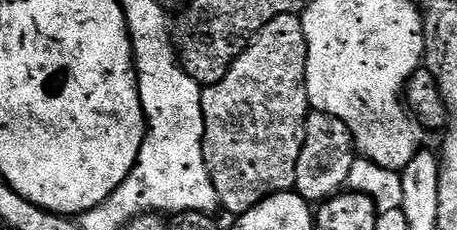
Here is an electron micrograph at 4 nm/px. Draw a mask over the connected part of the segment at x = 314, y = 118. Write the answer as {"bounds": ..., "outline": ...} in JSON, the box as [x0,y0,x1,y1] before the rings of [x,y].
{"bounds":[295,111,355,203],"outline":[[[310,111],[305,117],[305,142],[299,155],[295,191],[310,203],[324,202],[348,182],[354,160],[355,146],[349,128],[330,113]]]}

